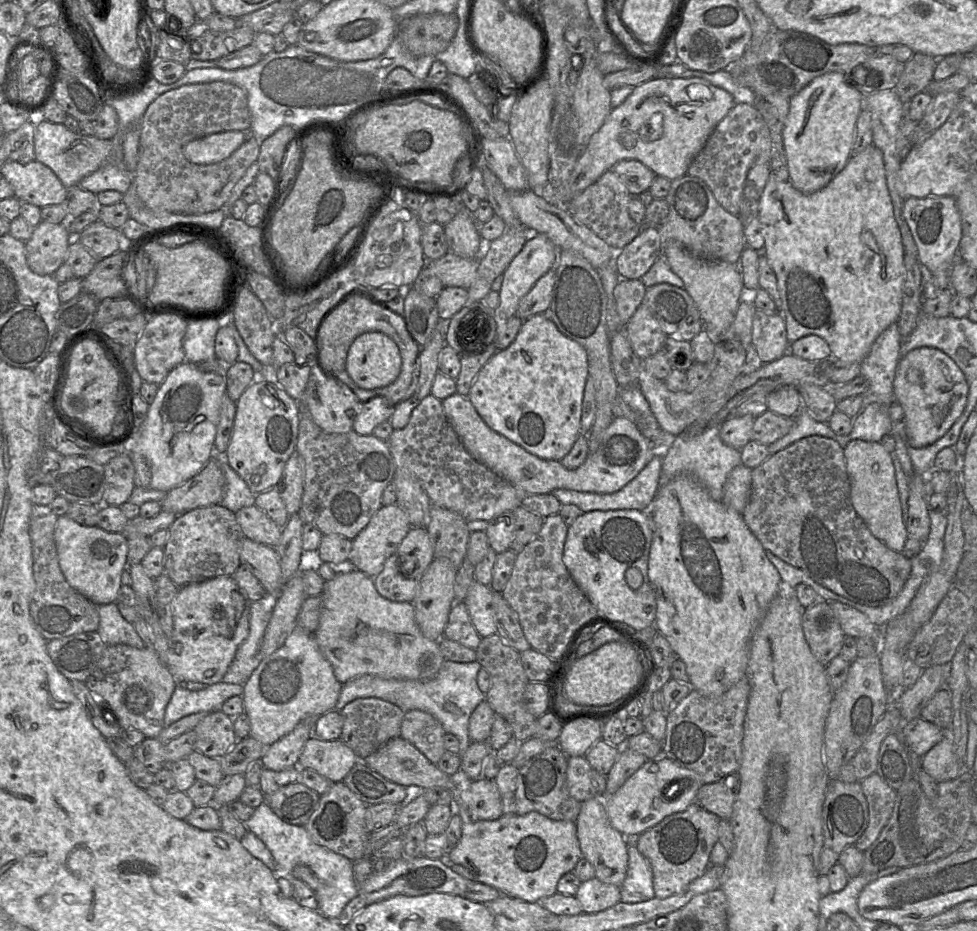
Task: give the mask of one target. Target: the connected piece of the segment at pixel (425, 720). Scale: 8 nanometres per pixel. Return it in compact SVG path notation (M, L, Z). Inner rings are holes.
M418 709L404 713L400 737L412 743L433 764L446 752L445 734L442 724L432 714Z

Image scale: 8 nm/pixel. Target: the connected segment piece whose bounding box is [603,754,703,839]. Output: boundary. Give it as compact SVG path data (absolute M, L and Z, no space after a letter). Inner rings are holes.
M662 754L658 758L648 759L615 793L604 795L603 802L612 827L627 839L635 839L665 817L685 811L690 804L696 801L697 792L702 785L699 774L676 764ZM685 782L686 787L679 795L675 798L666 798L665 791L672 783Z

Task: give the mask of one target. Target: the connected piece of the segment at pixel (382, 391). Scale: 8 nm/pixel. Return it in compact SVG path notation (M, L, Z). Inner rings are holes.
M367 295L351 297L332 309L323 318L315 341L319 361L326 373L347 385L362 402L366 402L373 397L384 397L391 404L398 404L409 397L415 389L417 383L417 361L421 347L409 333L403 316L389 310L380 303L374 303ZM365 332L382 332L390 337L399 348L402 362L401 370L398 377L387 386L377 389L362 389L355 384L346 372L346 359L350 345L356 337Z

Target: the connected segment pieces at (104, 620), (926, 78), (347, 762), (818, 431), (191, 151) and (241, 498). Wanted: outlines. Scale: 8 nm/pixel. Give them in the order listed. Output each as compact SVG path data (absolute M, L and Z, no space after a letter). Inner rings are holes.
M115 602L99 605L98 612L97 633L105 645L125 644L138 649L145 647L133 625L121 615Z
M915 53L904 65L904 71L893 90L904 104L909 104L914 96L925 91L933 81L937 59Z
M312 735L302 748L298 767L314 770L335 783L343 781L357 761L353 750L342 740L322 740Z
M803 407L794 417L794 425L789 433L768 445L769 452L773 455L809 436L823 436L833 439L838 442L843 449L851 441L849 435L836 434L827 423L816 420L809 410Z
M240 130L212 133L186 143L183 154L195 164L213 164L228 158L247 138L248 133Z
M216 451L213 458L219 462L225 477L225 492L219 504L233 513L241 508L254 504L255 494L249 489L245 481L228 465L226 453Z

